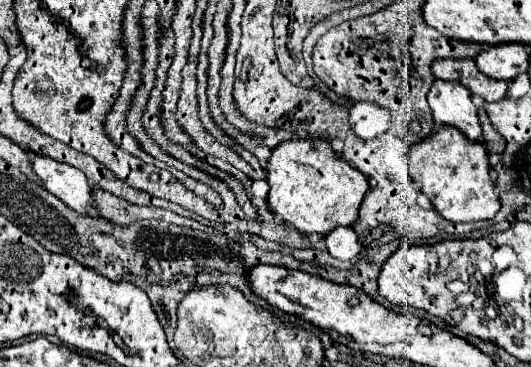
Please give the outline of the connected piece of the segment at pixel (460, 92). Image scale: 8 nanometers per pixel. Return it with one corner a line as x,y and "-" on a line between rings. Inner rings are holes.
435,80
427,100
437,124
455,126
471,140
481,138
477,108
471,102
471,92
463,84
449,80

